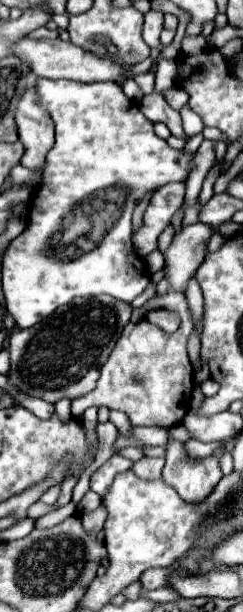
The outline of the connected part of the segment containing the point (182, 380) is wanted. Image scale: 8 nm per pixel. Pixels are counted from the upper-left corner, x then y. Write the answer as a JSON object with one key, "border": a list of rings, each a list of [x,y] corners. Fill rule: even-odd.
{"border":[[[166,292],[164,296],[152,298],[146,306],[136,308],[132,312],[132,320],[126,324],[116,348],[112,350],[106,364],[100,368],[100,378],[96,382],[96,388],[92,392],[88,392],[86,396],[76,398],[72,402],[72,414],[82,416],[84,410],[90,406],[108,406],[112,410],[126,412],[132,426],[172,428],[172,426],[182,424],[180,420],[190,410],[190,398],[192,398],[192,388],[194,388],[194,370],[192,370],[192,364],[186,354],[186,340],[192,332],[192,326],[194,326],[192,314],[190,314],[190,308],[182,294]],[[156,308],[176,312],[180,316],[180,328],[168,336],[168,342],[164,344],[164,348],[150,352],[150,354],[136,354],[132,344],[128,342],[128,336],[130,336],[132,328],[140,320],[144,320],[144,316],[150,310],[156,310]]]}

